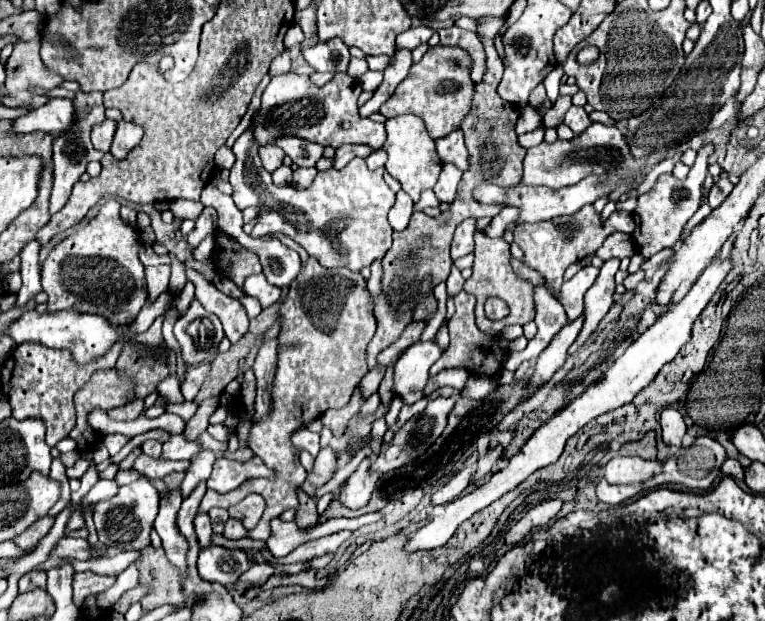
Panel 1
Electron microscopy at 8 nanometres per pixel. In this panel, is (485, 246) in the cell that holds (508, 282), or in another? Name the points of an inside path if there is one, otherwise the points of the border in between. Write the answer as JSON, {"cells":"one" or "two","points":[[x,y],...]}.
{"cells":"one","points":[[506,286]]}

